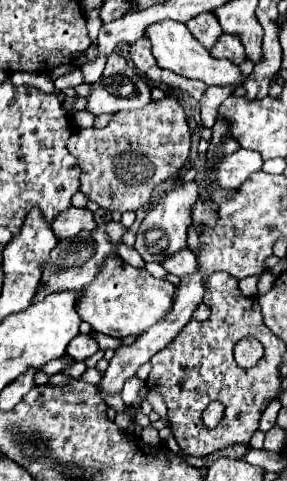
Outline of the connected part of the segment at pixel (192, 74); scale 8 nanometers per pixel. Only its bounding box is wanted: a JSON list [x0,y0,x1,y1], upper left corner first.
[146,20,244,86]

